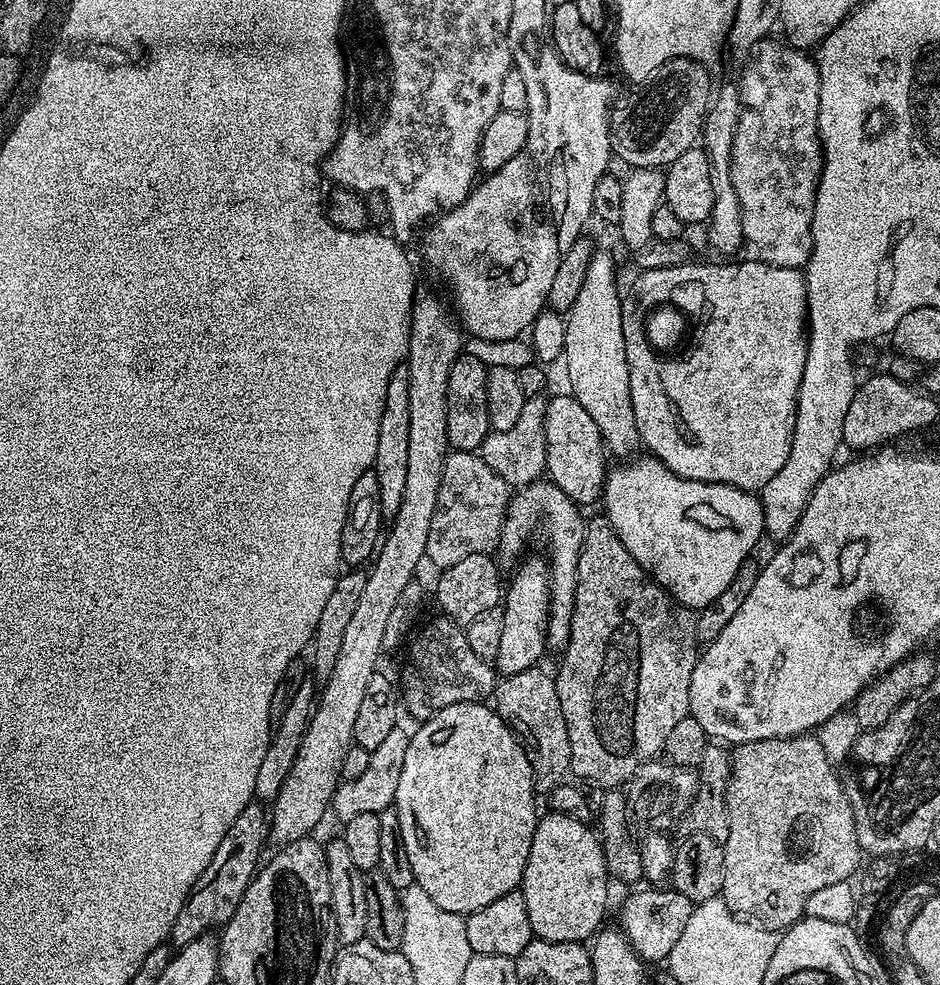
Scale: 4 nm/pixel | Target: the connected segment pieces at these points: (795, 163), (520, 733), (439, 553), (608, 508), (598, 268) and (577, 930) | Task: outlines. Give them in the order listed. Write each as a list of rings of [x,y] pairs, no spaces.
[[[775,38],[761,40],[745,60],[748,61],[744,64],[744,73],[738,79],[740,117],[729,166],[740,203],[743,239],[748,244],[752,243],[756,251],[753,253],[765,264],[803,269],[812,253],[814,202],[820,181],[820,167],[824,165],[824,151],[820,149],[818,130],[818,66],[807,51],[793,48],[787,42],[779,44]]]
[[[537,666],[530,670],[522,670],[522,674],[503,677],[496,686],[494,707],[523,746],[532,767],[532,778],[537,793],[549,794],[565,783],[572,759],[570,734],[566,734],[566,718],[562,718],[562,702],[558,702],[556,682],[542,669],[543,667]]]
[[[449,451],[442,466],[442,486],[438,486],[438,502],[434,518],[430,521],[430,534],[426,538],[426,560],[436,570],[443,570],[470,558],[470,554],[488,554],[499,545],[504,516],[508,513],[510,487],[486,464],[476,452]]]
[[[651,454],[629,459],[616,467],[604,477],[602,512],[610,526],[614,526],[618,538],[622,538],[622,546],[630,550],[630,558],[634,558],[634,562],[638,562],[638,566],[642,566],[679,604],[693,610],[710,606],[710,602],[714,602],[714,598],[718,598],[718,594],[734,582],[740,567],[753,555],[760,536],[765,535],[759,495],[729,484],[687,480],[674,474],[657,456]]]
[[[598,250],[590,258],[586,269],[586,280],[574,306],[566,313],[564,321],[564,354],[562,365],[568,371],[570,394],[579,402],[586,414],[598,422],[607,451],[617,456],[617,461],[624,462],[635,457],[641,451],[638,422],[634,422],[634,402],[630,402],[630,366],[626,366],[626,337],[622,335],[622,288],[616,285],[616,260],[610,253]]]
[[[549,811],[547,815],[541,815],[536,821],[534,842],[530,846],[530,858],[526,862],[522,881],[522,891],[526,898],[526,914],[530,914],[532,935],[550,942],[570,942],[571,944],[584,942],[595,937],[598,929],[605,923],[603,920],[604,911],[608,908],[610,877],[604,861],[604,851],[597,833],[593,829],[591,832],[587,823],[575,820],[566,813]]]

